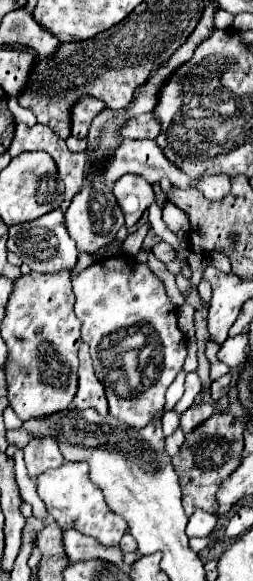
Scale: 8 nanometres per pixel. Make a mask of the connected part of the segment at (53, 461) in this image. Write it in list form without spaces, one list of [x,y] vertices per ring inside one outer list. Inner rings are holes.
[[[34,437],[26,447],[24,447],[24,461],[28,467],[28,475],[34,481],[40,473],[44,473],[46,469],[54,469],[60,467],[64,457],[58,451],[58,445],[54,439],[48,437]]]

